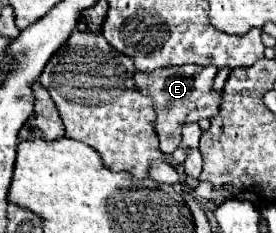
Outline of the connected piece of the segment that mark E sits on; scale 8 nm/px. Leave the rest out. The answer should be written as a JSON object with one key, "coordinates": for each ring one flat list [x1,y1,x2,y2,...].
{"coordinates":[[172,66,172,68,156,68,154,72,136,72,134,82,140,94,152,98,152,106,156,112,154,130,160,138,160,150,164,154,172,154,182,142,182,124,198,122,202,118,214,118,218,110,218,96,212,94,212,82,216,76,216,68,200,68,200,66]]}

